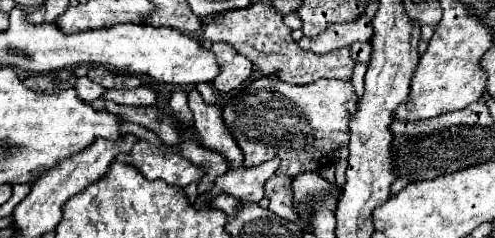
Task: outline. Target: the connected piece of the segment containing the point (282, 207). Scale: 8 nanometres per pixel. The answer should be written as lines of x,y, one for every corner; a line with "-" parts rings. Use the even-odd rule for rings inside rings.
273,175
267,183
265,183
265,195
269,197
269,209
289,221
297,221
299,217
295,213
295,209
291,207
291,177
287,175

